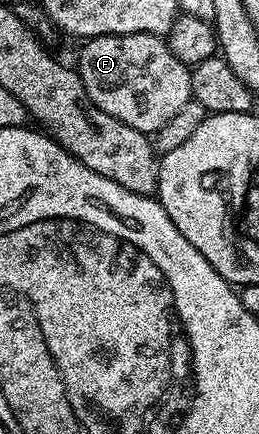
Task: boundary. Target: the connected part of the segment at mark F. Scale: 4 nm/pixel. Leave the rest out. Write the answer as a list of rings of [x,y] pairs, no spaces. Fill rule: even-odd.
[[[106,34],[82,43],[76,69],[92,105],[146,134],[164,127],[192,99],[191,70],[155,34]]]

